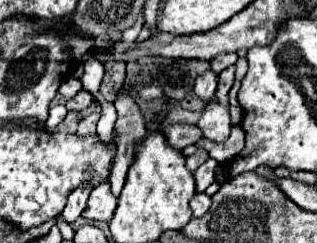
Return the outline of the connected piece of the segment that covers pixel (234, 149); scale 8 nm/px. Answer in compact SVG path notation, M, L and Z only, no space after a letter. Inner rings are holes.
M233 126L231 136L229 136L227 142L223 142L223 144L215 142L213 144L211 140L203 138L203 140L197 142L197 146L205 148L209 152L209 156L215 158L217 162L227 162L227 160L233 160L243 150L243 146L245 146L245 132L241 130L241 126Z

